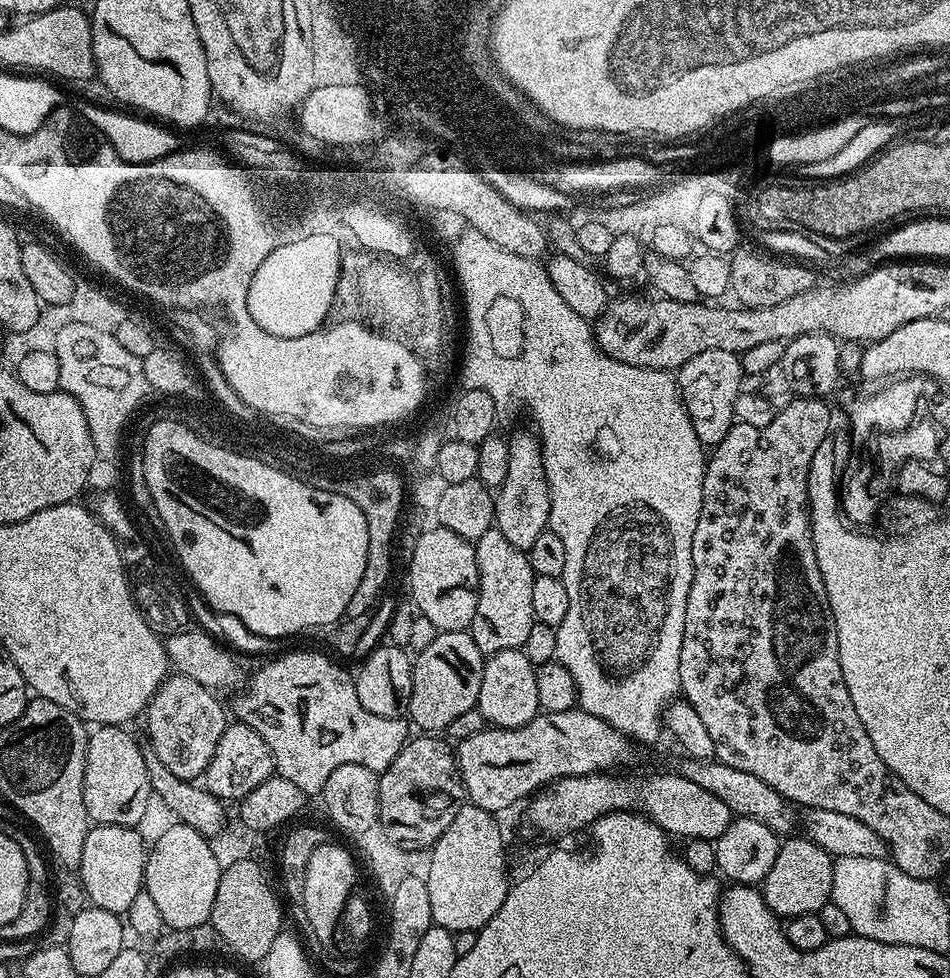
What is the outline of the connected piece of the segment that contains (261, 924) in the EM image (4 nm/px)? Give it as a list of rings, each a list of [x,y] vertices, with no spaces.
[[[249,858],[247,860],[235,862],[235,864],[233,864],[229,868],[223,869],[223,871],[221,871],[220,881],[218,882],[218,894],[214,894],[214,906],[212,907],[212,919],[211,919],[210,923],[212,923],[212,925],[214,926],[214,930],[218,930],[218,934],[221,936],[221,938],[223,938],[224,948],[227,949],[227,951],[229,951],[229,950],[232,951],[234,955],[241,956],[241,958],[244,960],[256,960],[256,962],[260,962],[260,961],[263,961],[264,955],[266,955],[266,953],[270,950],[270,946],[274,946],[274,938],[278,938],[278,934],[282,930],[282,924],[280,924],[280,900],[281,900],[281,897],[278,895],[278,892],[277,892],[278,897],[276,897],[276,892],[274,889],[272,889],[272,884],[270,881],[268,881],[267,874],[264,873],[263,870],[260,869],[259,866],[256,865],[254,861],[255,861],[255,859]]]

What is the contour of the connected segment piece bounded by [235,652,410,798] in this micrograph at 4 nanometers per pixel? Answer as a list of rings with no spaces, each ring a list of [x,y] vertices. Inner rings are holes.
[[[288,652],[285,656],[270,661],[265,668],[258,669],[256,677],[252,681],[251,679],[247,681],[246,687],[239,693],[241,696],[236,700],[235,719],[241,724],[258,730],[258,734],[262,734],[262,742],[266,742],[266,746],[270,746],[275,775],[286,778],[289,782],[294,782],[294,786],[298,786],[298,790],[302,790],[305,797],[308,798],[312,798],[312,796],[319,797],[323,793],[326,778],[330,778],[330,774],[334,774],[334,770],[338,770],[338,766],[357,764],[358,766],[366,766],[366,770],[374,770],[378,774],[384,772],[390,766],[390,762],[394,762],[394,758],[398,758],[398,754],[410,739],[410,731],[408,732],[408,728],[410,729],[409,721],[399,716],[370,714],[370,710],[366,710],[366,706],[362,706],[362,702],[358,702],[358,690],[356,689],[353,673],[351,671],[348,673],[346,669],[339,668],[335,664],[337,661],[332,660],[327,660],[326,657],[319,656],[316,652]]]

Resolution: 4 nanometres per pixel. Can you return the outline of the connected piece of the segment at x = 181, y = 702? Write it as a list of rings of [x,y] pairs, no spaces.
[[[169,674],[148,703],[147,743],[154,754],[158,754],[162,766],[183,780],[196,782],[203,777],[206,766],[210,766],[210,758],[214,758],[218,738],[222,738],[224,733],[224,708],[212,696],[215,696],[213,689],[194,682],[194,678]]]

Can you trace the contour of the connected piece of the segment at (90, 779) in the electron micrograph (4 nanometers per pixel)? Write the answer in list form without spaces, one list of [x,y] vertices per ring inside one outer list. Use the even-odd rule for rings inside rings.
[[[101,724],[91,729],[88,737],[88,753],[84,767],[84,801],[86,814],[93,825],[126,826],[136,828],[142,814],[145,813],[146,802],[152,795],[150,778],[146,774],[144,751],[135,738],[128,733],[129,729],[115,724]]]

